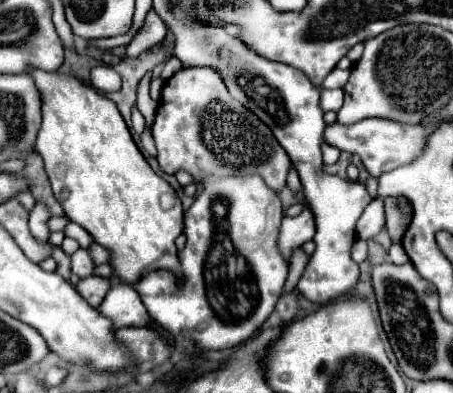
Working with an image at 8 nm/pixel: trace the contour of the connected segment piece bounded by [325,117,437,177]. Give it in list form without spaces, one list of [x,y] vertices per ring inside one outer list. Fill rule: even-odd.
[[[375,117],[375,119],[363,119],[361,123],[355,123],[349,127],[343,127],[339,123],[327,125],[325,141],[333,143],[333,147],[359,155],[369,175],[379,177],[385,171],[391,171],[395,167],[407,165],[413,159],[417,159],[425,151],[427,139],[435,129],[437,129],[435,125],[405,125],[405,123],[395,123],[393,119]]]

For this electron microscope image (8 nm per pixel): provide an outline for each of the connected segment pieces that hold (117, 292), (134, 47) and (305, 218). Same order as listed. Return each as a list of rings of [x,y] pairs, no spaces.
[[[113,283],[97,311],[111,319],[113,331],[121,327],[153,327],[151,315],[131,285]]]
[[[149,9],[149,13],[145,15],[143,27],[137,31],[137,35],[127,45],[125,57],[137,57],[145,49],[159,45],[165,39],[165,33],[167,33],[167,25],[161,21],[155,9]]]
[[[309,207],[303,209],[301,215],[297,217],[283,217],[279,237],[277,237],[277,247],[281,257],[291,263],[291,255],[295,249],[299,249],[303,243],[311,241],[315,235],[315,223],[313,223],[313,213]]]

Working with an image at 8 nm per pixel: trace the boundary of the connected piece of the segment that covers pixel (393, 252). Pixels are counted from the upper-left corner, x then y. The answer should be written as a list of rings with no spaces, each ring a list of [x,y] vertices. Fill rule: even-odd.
[[[399,241],[391,243],[391,247],[389,247],[389,259],[393,263],[405,263],[405,261],[409,261],[409,257],[405,255],[405,251],[403,251],[403,247],[401,247]]]

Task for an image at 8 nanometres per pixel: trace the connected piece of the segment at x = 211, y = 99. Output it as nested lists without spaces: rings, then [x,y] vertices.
[[[187,67],[177,71],[171,79],[167,79],[161,103],[157,107],[155,123],[153,123],[153,139],[157,147],[157,161],[165,173],[175,173],[179,169],[189,171],[195,181],[201,181],[205,175],[251,175],[257,173],[265,179],[265,183],[281,191],[285,187],[287,171],[291,167],[291,159],[285,149],[277,143],[271,129],[261,123],[257,115],[245,109],[239,101],[235,101],[221,79],[221,73],[215,67]]]

